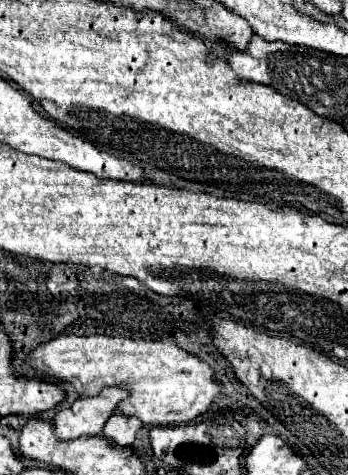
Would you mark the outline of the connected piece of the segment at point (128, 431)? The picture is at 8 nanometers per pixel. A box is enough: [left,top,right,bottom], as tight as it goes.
[102,413,142,447]

